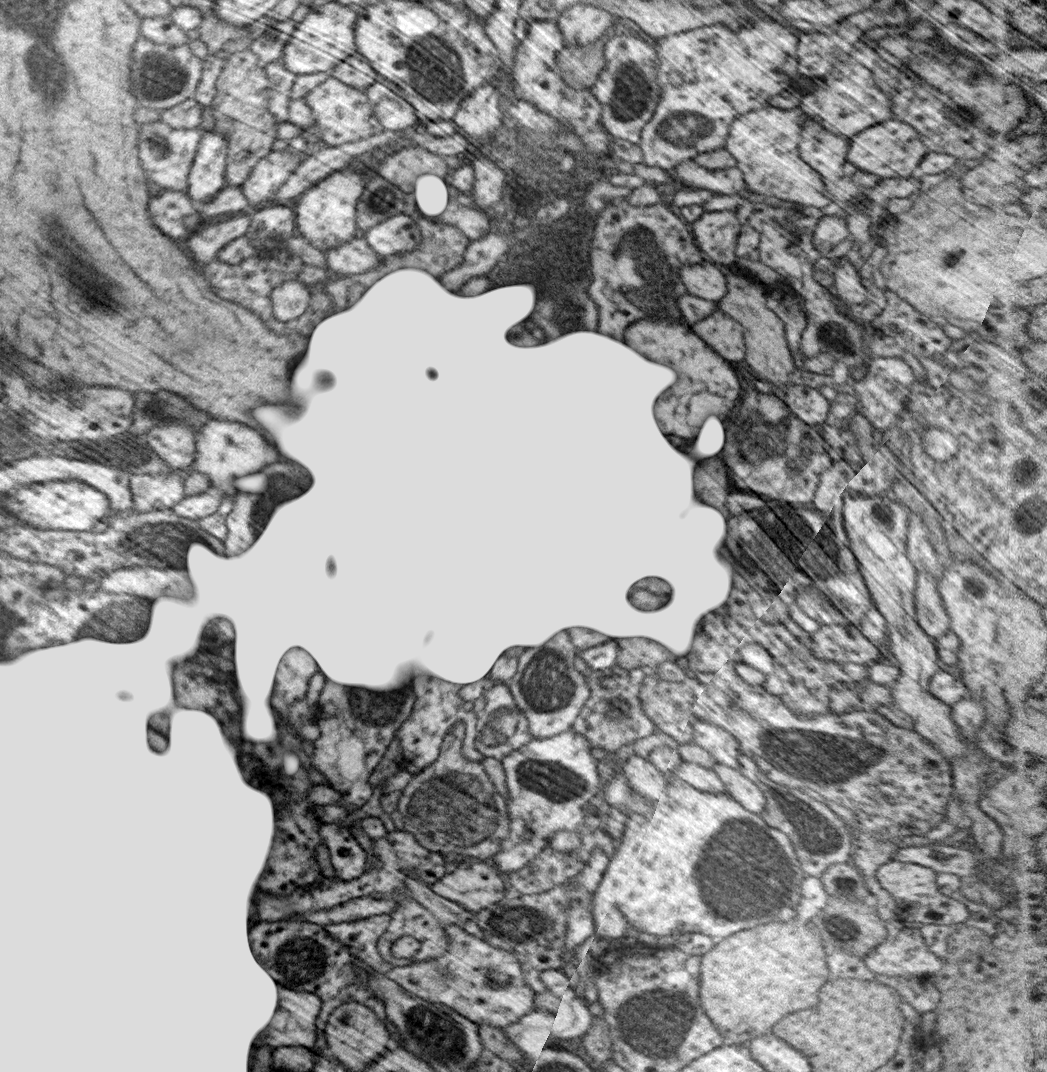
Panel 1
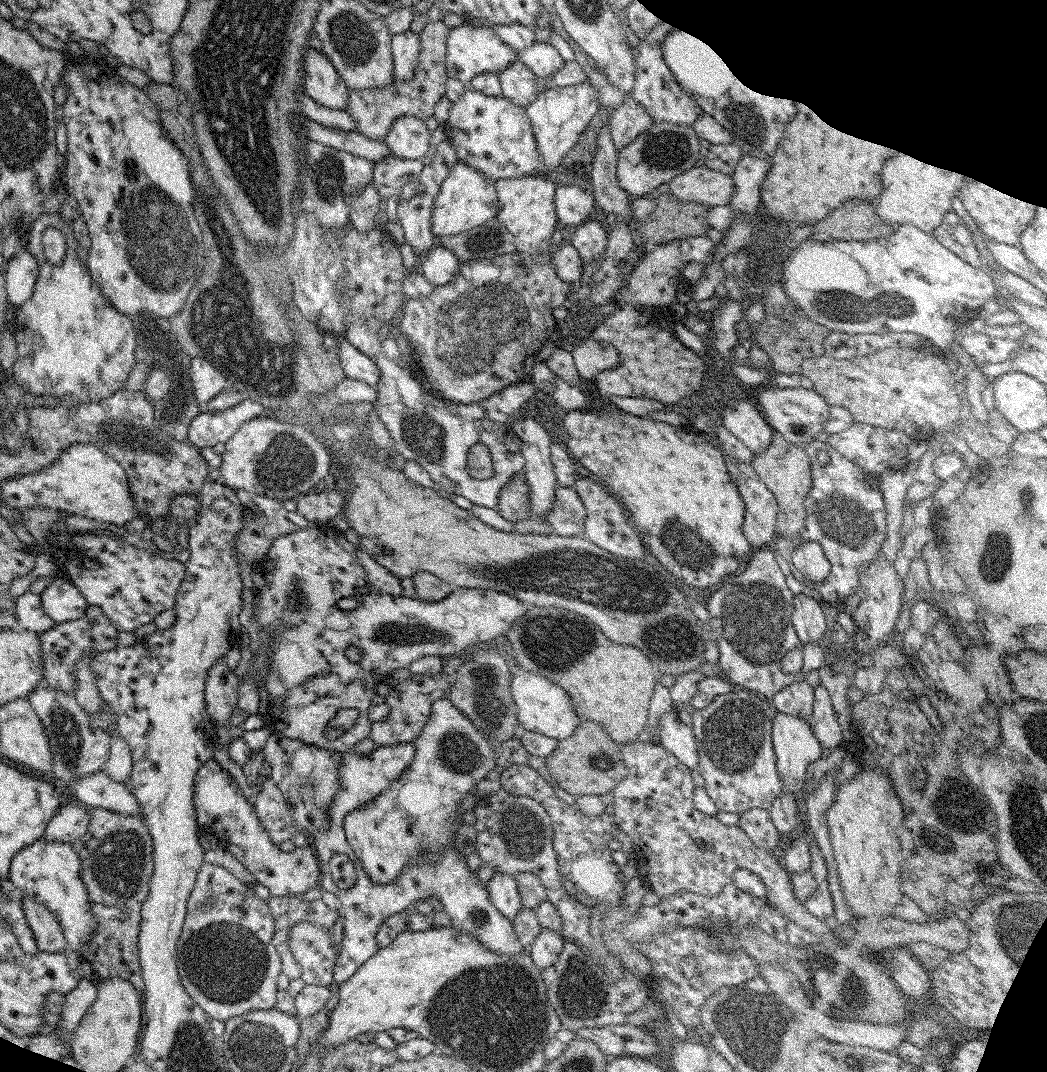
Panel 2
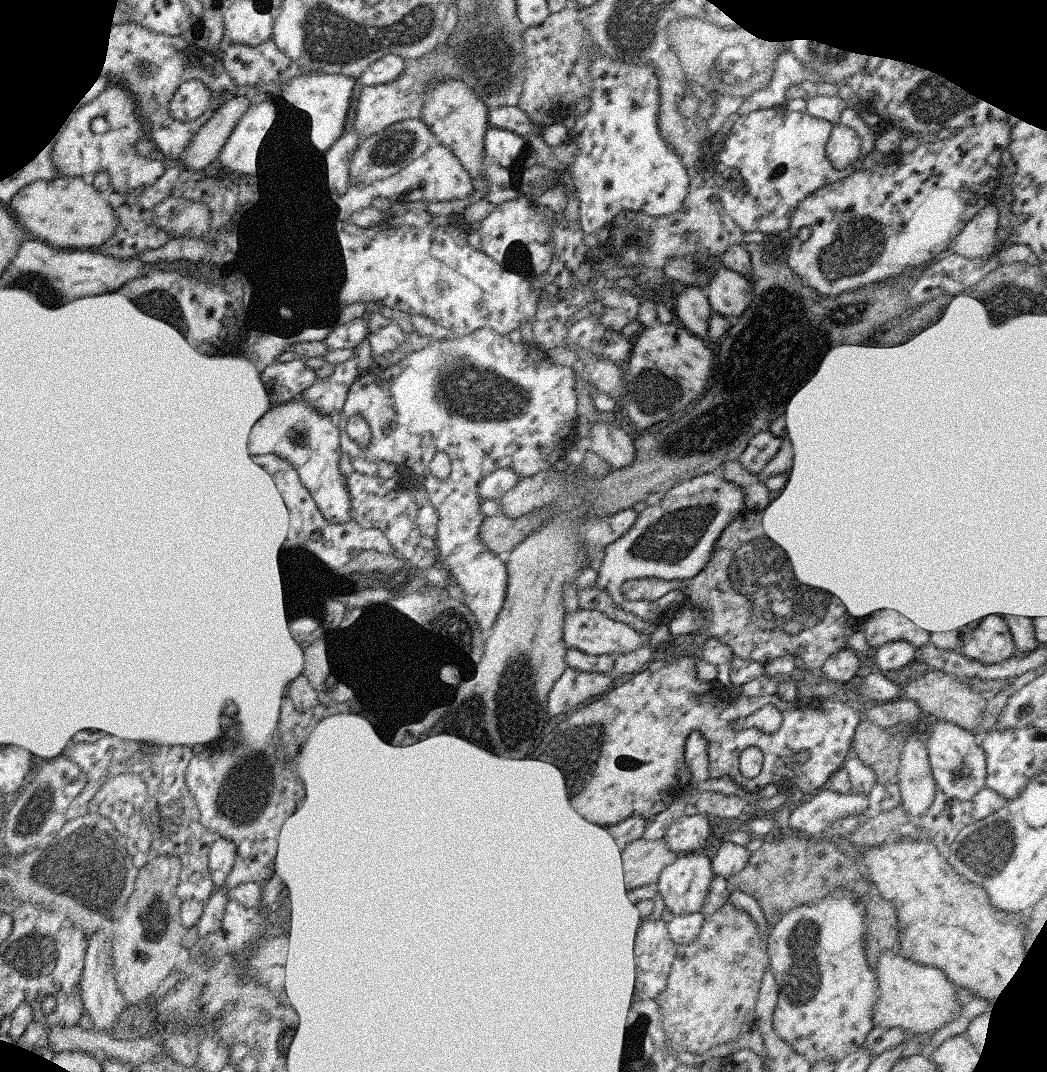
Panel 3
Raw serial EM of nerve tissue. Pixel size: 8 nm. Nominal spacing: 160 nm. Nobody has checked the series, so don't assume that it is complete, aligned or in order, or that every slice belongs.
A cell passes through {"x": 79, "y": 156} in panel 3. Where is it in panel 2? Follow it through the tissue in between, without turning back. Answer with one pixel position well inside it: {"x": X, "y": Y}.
{"x": 8, "y": 984}

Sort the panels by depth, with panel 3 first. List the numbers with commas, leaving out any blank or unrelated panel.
3, 2, 1

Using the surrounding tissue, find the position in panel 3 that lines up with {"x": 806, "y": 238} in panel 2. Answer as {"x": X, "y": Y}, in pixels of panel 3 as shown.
{"x": 874, "y": 898}

